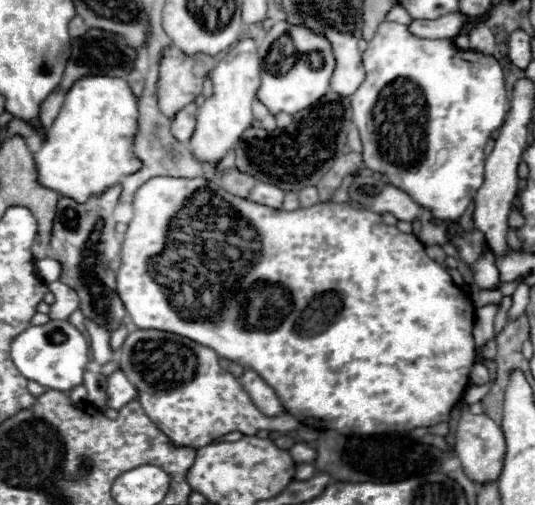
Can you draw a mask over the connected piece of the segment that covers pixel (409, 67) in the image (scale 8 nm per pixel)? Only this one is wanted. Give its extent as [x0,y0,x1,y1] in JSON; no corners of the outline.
[350,22,508,290]

